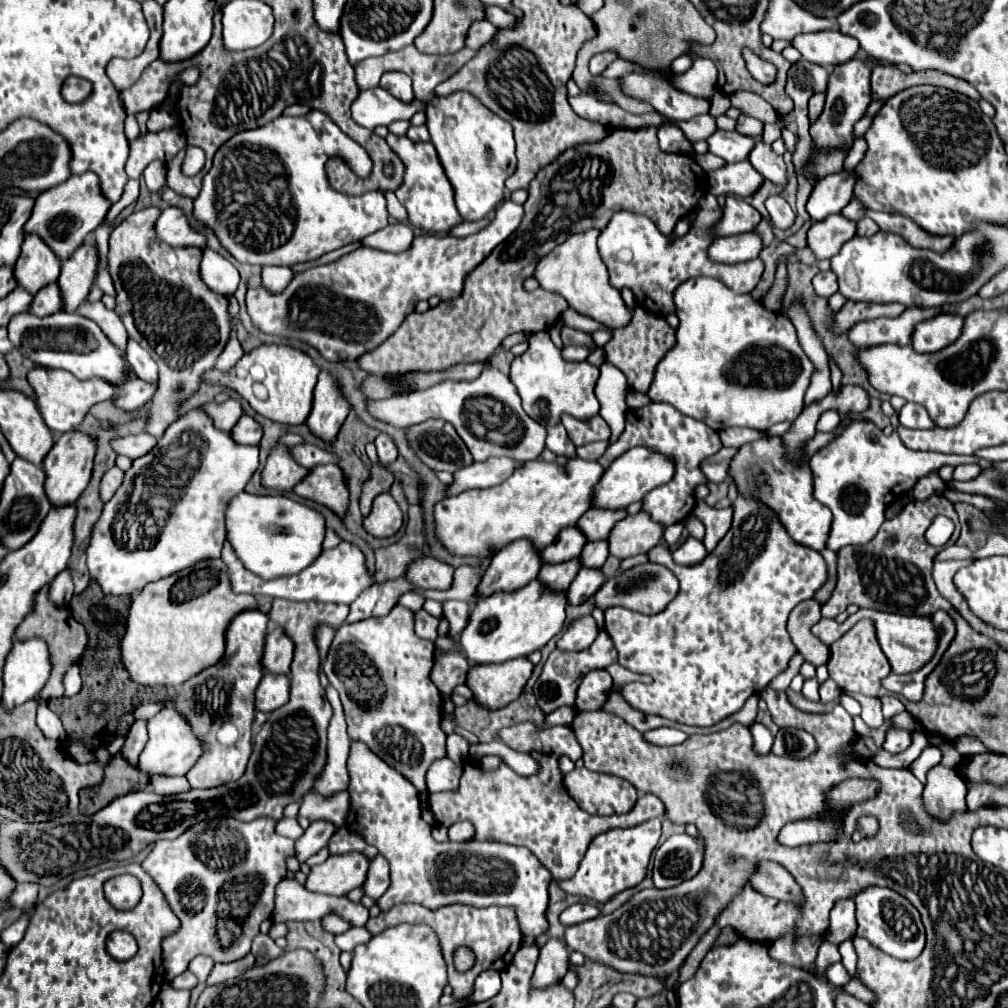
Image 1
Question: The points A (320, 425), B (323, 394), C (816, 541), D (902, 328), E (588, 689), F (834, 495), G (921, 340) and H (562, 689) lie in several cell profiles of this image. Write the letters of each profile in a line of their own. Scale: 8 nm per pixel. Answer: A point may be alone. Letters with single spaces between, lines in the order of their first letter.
A B
C
D
E
F
G
H

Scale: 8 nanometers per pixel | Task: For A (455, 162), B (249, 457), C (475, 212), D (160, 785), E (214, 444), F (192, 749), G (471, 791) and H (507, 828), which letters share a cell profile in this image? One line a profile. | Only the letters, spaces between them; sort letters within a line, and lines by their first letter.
A C
B E
D
F
G H

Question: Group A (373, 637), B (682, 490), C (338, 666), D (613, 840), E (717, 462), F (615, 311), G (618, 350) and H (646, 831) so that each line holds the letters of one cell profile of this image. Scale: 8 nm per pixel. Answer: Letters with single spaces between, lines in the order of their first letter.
A C
B
D H
E
F
G

